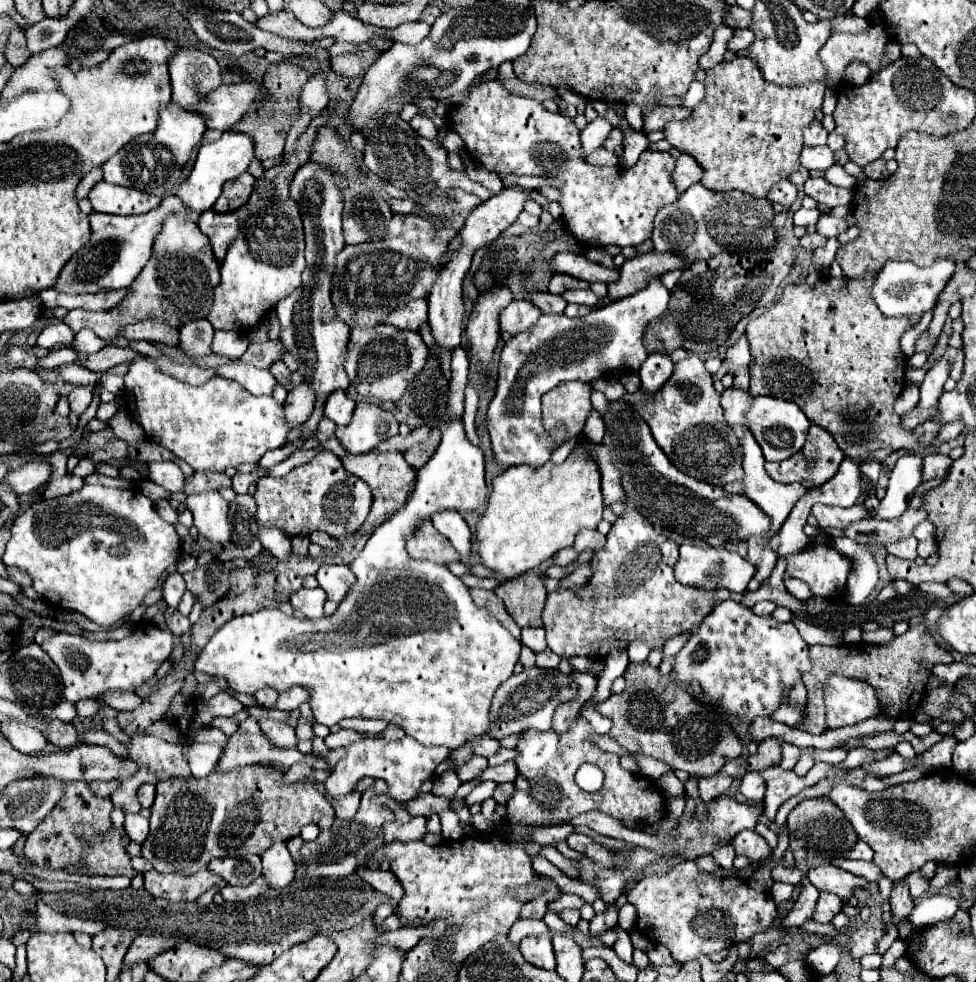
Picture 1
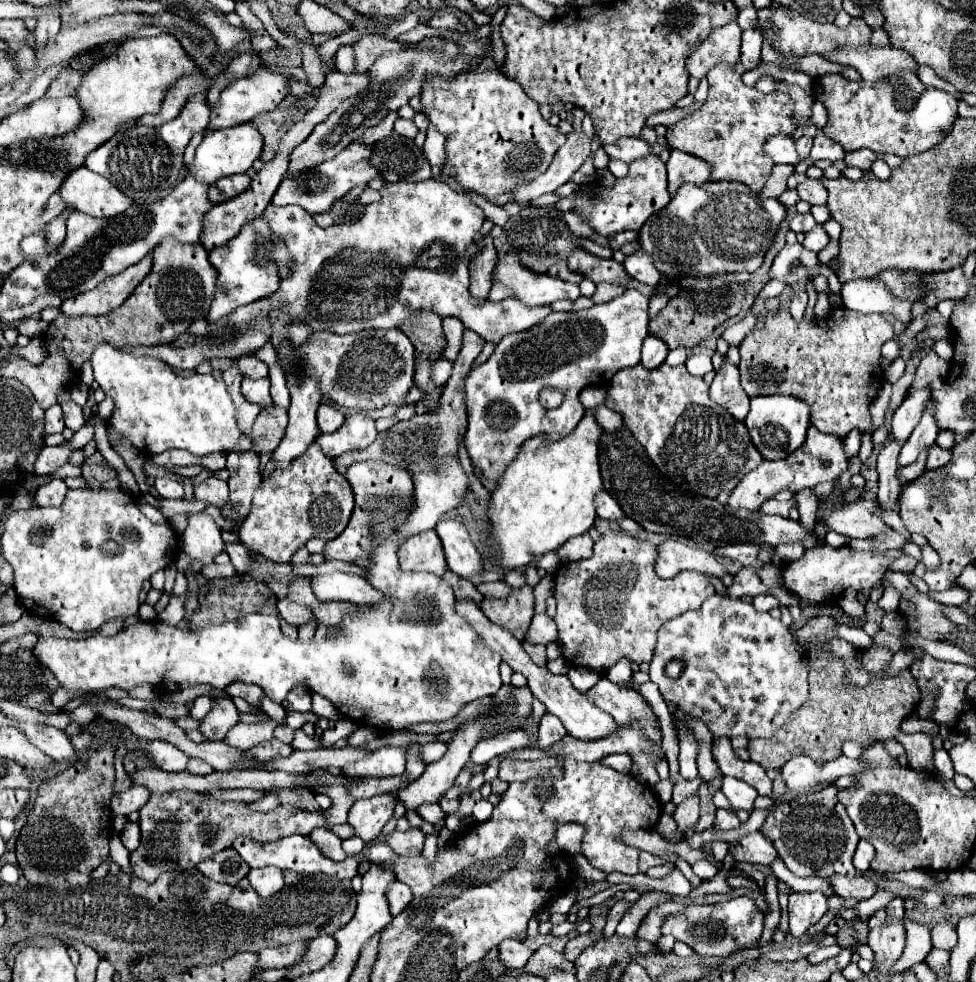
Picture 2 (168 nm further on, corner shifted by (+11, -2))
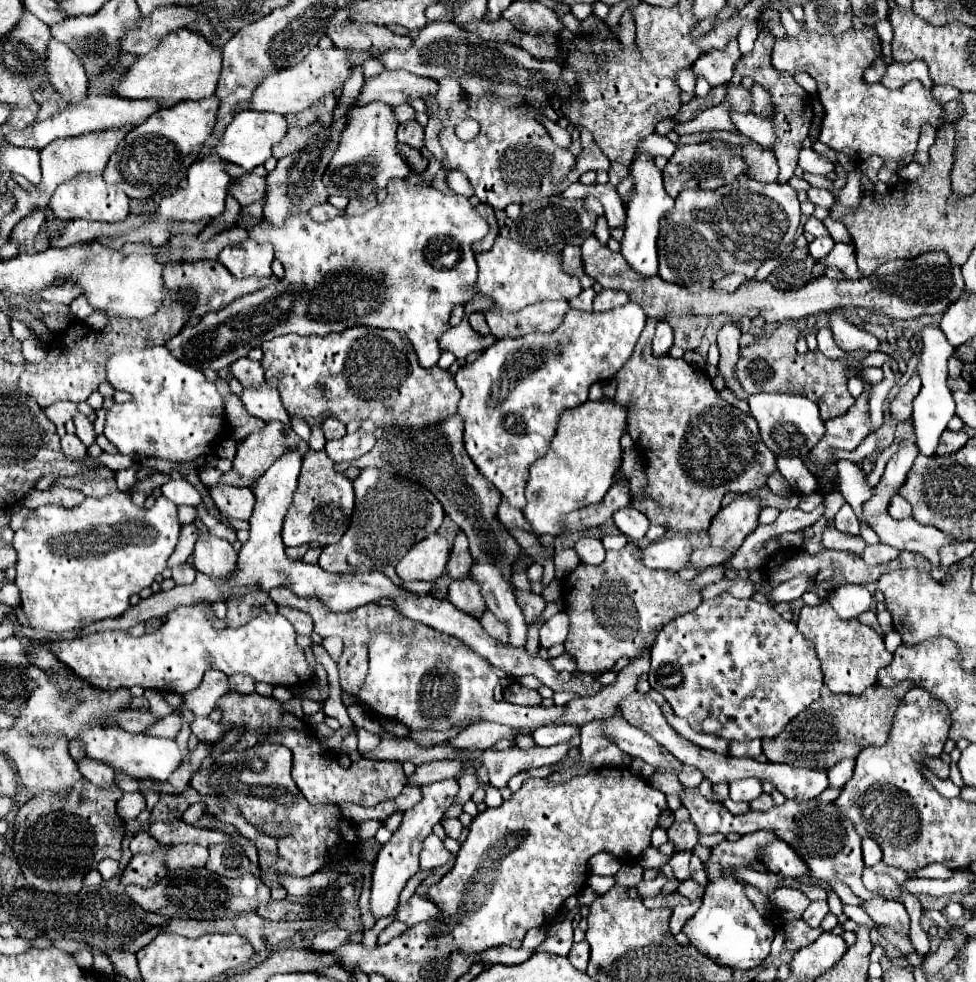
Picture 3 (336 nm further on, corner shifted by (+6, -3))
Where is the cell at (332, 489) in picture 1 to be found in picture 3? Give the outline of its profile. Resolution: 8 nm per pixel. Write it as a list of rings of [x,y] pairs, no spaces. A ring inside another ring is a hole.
[[[309,450],[303,458],[303,468],[299,474],[299,488],[295,492],[293,504],[287,510],[283,522],[283,544],[285,546],[301,546],[317,542],[321,546],[337,544],[351,522],[353,512],[353,482],[345,476],[335,472],[333,460],[323,450]]]

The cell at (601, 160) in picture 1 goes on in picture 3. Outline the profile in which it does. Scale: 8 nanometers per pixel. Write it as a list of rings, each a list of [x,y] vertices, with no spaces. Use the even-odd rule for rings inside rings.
[[[611,162],[611,168],[609,168],[609,182],[611,184],[617,186],[627,174],[629,174],[629,168],[627,166],[623,166],[619,162]]]

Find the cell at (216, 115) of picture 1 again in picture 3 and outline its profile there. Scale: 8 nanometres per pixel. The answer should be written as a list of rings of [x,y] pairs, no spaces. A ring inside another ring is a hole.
[[[315,46],[303,62],[285,68],[285,70],[277,70],[269,76],[263,78],[263,82],[255,88],[253,98],[245,104],[241,104],[237,108],[237,112],[241,110],[257,110],[257,112],[277,112],[277,114],[295,114],[301,110],[307,110],[311,104],[315,104],[323,94],[333,92],[337,86],[341,86],[345,82],[345,78],[351,74],[351,58],[345,50],[341,48],[329,48],[323,50],[319,46]]]

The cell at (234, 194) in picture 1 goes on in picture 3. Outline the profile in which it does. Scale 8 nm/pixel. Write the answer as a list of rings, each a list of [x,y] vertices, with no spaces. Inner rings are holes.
[[[245,172],[243,176],[235,178],[231,184],[229,184],[229,194],[241,204],[241,206],[247,206],[247,204],[253,204],[257,200],[261,200],[265,196],[265,178],[257,176],[255,172]]]

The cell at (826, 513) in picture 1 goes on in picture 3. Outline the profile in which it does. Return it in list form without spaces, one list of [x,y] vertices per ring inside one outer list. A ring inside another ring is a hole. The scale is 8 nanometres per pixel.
[[[877,514],[877,518],[869,518],[867,524],[879,536],[881,544],[887,544],[899,550],[919,552],[933,566],[939,564],[939,548],[955,542],[947,534],[941,534],[937,528],[923,526],[913,518],[895,520],[889,514]]]

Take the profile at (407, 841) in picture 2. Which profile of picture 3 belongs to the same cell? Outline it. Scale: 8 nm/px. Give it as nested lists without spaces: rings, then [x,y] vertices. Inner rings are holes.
[[[429,834],[423,842],[423,850],[421,850],[421,868],[439,868],[443,864],[447,864],[447,860],[451,858],[451,852],[443,846],[441,838],[437,838],[435,834]]]

